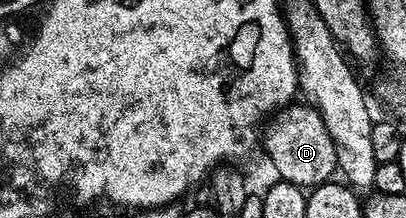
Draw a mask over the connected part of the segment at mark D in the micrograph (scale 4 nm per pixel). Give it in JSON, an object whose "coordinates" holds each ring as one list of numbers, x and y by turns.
{"coordinates":[[288,106,274,118,266,128,265,143,267,139,268,145,275,147,275,156,272,157,271,163,279,174,276,176,282,182,292,183,304,189,314,189,319,184,328,182,336,174,339,162,335,142,333,137,329,137,329,129,325,129,325,121,314,107,295,106]]}

